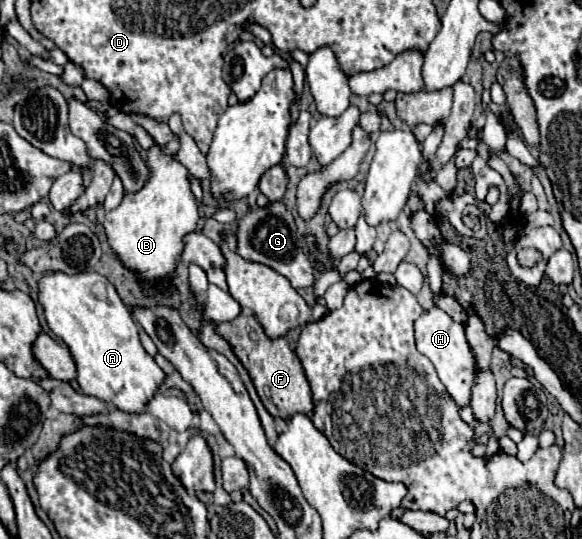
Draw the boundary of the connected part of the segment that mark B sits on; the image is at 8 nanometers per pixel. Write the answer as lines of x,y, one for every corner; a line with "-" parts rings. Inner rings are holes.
130,113
130,119
144,127
148,135
154,139
154,145
146,149
146,165
150,167
150,179
146,179
144,187
136,191
134,195
126,193
122,203
106,213
106,235
108,243
112,245
114,253
120,257
120,261
136,271
140,279
158,283
164,277
170,277
176,267
176,259
182,253
182,235
196,229
200,215
196,197
190,189
188,169
178,163
176,155
166,155
164,147
172,139
172,131
168,123
150,119
148,115

